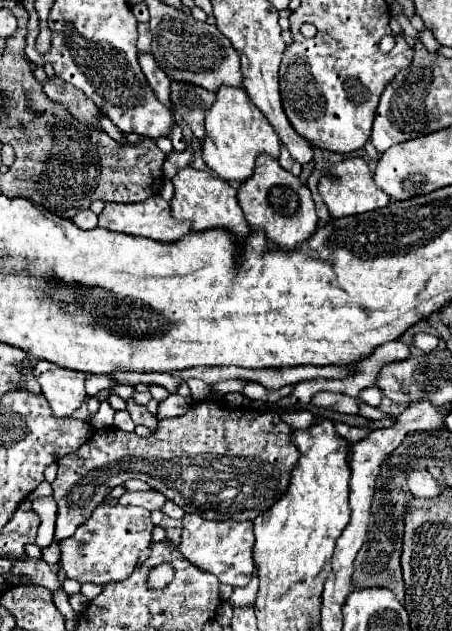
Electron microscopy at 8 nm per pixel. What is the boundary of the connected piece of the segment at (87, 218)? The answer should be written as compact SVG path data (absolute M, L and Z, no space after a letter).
M80 210L72 220L74 220L76 226L80 226L82 230L92 230L92 228L96 228L98 216L96 216L92 210Z

